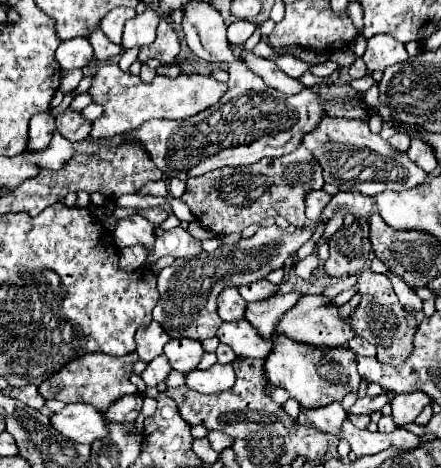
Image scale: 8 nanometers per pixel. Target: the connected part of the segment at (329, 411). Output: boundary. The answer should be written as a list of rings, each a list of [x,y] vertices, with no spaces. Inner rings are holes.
[[[341,401],[339,403],[331,403],[327,407],[317,407],[313,411],[305,411],[301,407],[301,413],[311,421],[311,425],[323,433],[331,433],[331,435],[339,435],[339,429],[341,429],[341,423],[343,419],[347,417],[345,409],[341,407]]]

